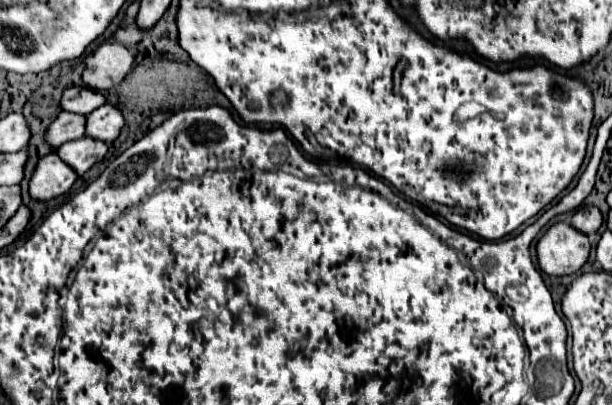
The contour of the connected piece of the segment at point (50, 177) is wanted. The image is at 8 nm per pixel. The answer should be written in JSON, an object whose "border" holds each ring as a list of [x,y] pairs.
{"border":[[[56,152],[44,156],[30,180],[30,196],[36,200],[50,200],[60,194],[66,194],[72,184],[78,180],[78,174],[58,158]]]}

